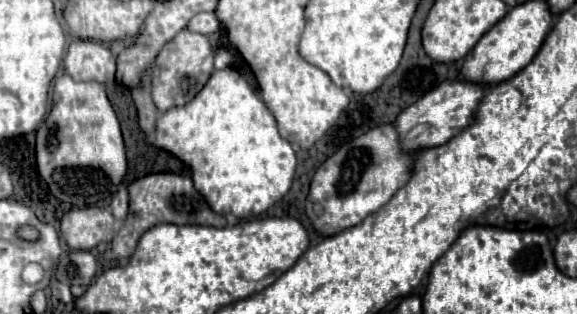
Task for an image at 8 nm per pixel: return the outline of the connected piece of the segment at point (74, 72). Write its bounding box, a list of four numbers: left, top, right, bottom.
[64,40,116,82]

